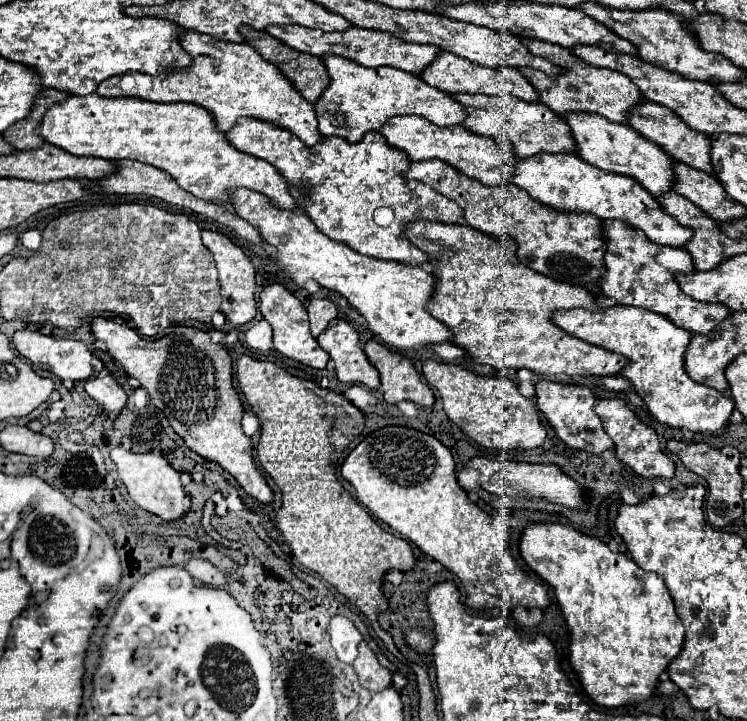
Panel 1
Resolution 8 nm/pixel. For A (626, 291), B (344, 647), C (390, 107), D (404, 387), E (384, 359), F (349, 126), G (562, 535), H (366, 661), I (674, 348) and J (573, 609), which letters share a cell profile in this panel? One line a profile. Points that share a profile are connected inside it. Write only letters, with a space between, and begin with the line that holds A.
A
B
C F
D E
G J
H
I

